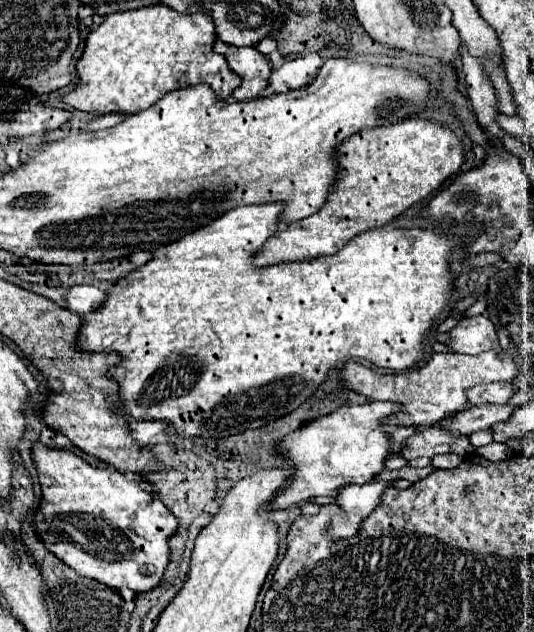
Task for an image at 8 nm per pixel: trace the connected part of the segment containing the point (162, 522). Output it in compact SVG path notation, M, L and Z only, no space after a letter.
M33 443L31 451L41 483L41 505L33 515L33 529L45 543L47 551L51 551L65 565L73 567L75 573L97 579L117 591L121 587L129 587L135 593L143 593L157 587L169 565L169 539L177 529L175 515L159 499L143 491L139 479L133 475L91 467L75 453L49 449L43 443Z

